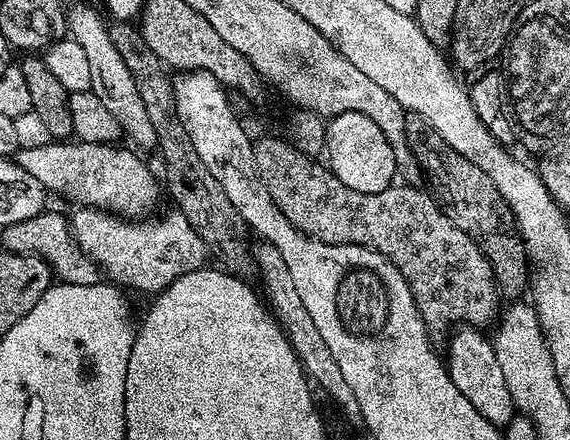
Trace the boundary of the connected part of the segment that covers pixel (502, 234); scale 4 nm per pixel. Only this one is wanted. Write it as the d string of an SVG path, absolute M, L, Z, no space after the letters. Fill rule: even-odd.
M442 143L436 146L435 154L432 155L431 162L425 165L425 169L426 172L427 169L431 172L433 180L440 181L445 188L451 189L447 193L448 199L451 200L451 206L446 206L445 209L447 216L453 219L458 229L465 231L465 235L469 235L479 244L479 250L489 259L500 298L522 298L529 289L527 248L523 246L523 237L501 191L493 187L493 179L489 179L486 173L481 171L481 167L457 155L453 147Z

